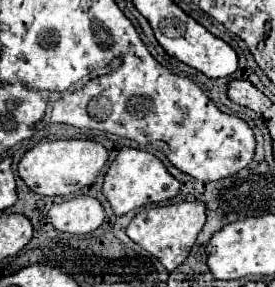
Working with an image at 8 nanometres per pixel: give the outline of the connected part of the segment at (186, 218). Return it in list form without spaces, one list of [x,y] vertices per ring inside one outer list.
[[[203,201],[173,203],[173,205],[147,209],[133,217],[133,221],[127,227],[127,235],[137,245],[141,245],[151,255],[155,255],[167,267],[167,271],[175,271],[187,259],[193,243],[197,241],[197,235],[205,225],[205,213],[207,213],[207,207]]]

